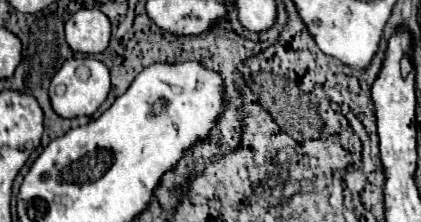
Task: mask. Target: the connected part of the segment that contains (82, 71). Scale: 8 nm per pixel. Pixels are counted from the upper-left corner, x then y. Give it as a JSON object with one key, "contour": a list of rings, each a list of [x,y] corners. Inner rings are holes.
{"contour":[[[86,57],[84,61],[68,59],[60,67],[60,71],[54,75],[52,83],[50,83],[50,103],[52,103],[52,109],[60,117],[66,117],[66,119],[82,117],[82,115],[94,115],[96,109],[108,97],[108,91],[110,91],[110,73],[108,73],[108,67],[104,63],[100,63],[100,61],[92,59],[92,57]],[[58,85],[66,87],[66,91],[62,95],[56,93]]]}

